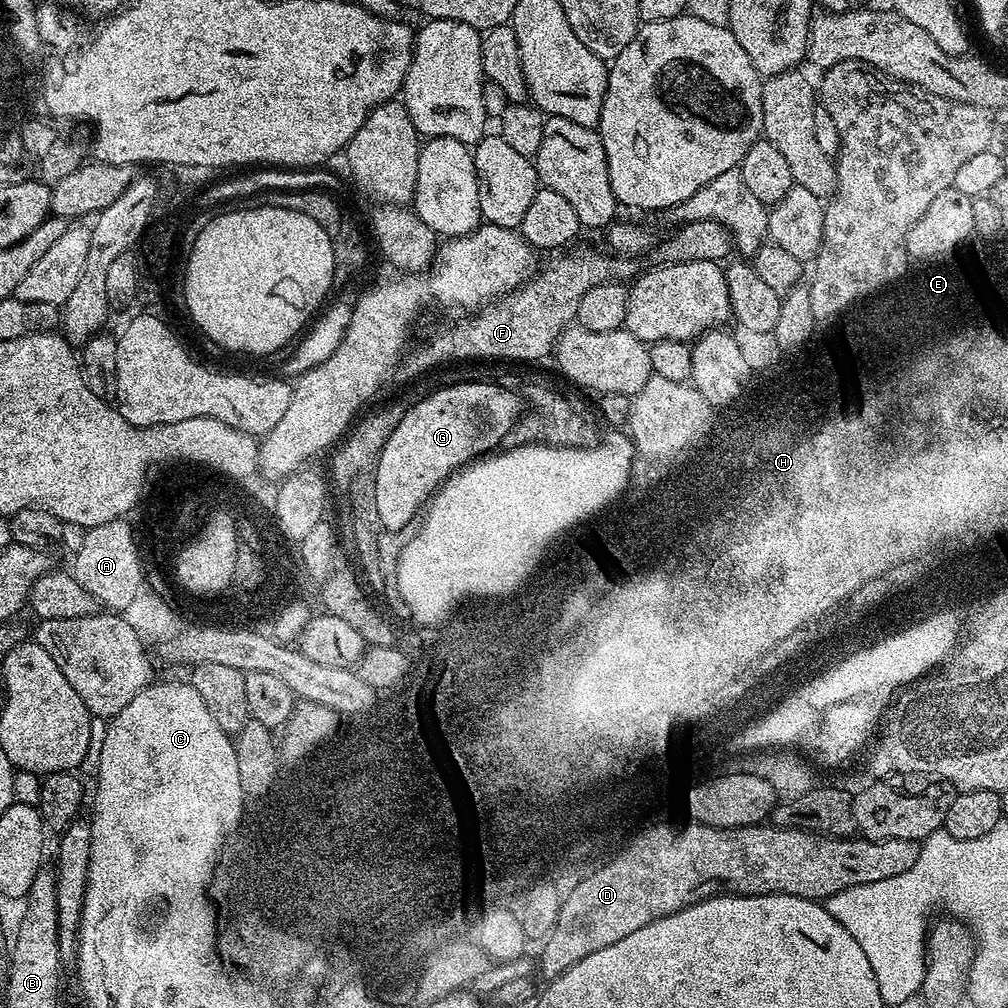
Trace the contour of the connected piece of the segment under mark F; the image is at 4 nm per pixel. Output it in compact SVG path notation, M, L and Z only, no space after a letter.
M575 248L553 255L556 257L545 268L543 265L527 284L473 315L476 317L469 324L460 324L457 328L434 337L432 344L424 344L413 352L411 349L403 361L402 372L404 368L406 375L416 376L435 364L446 363L447 360L475 362L474 360L540 360L543 356L551 357L560 335L567 328L573 327L578 305L589 290L603 284L631 281L638 272L635 259L613 254L608 250L599 252L596 248Z

